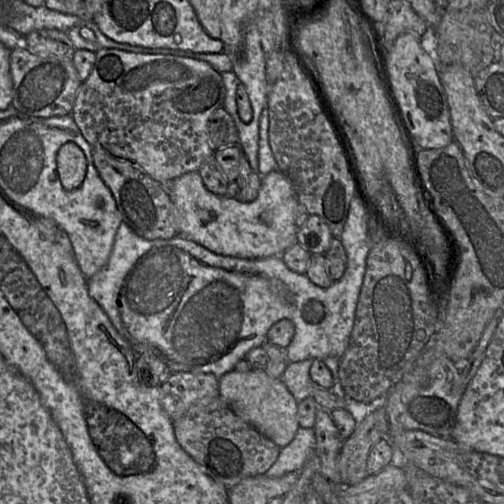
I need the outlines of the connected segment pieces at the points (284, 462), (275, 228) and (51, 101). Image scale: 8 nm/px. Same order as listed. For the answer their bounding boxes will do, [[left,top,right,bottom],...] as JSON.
[[266,428,315,477],[167,169,297,259],[10,48,82,118]]

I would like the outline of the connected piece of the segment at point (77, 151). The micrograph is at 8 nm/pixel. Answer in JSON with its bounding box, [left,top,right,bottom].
[57,142,87,190]

